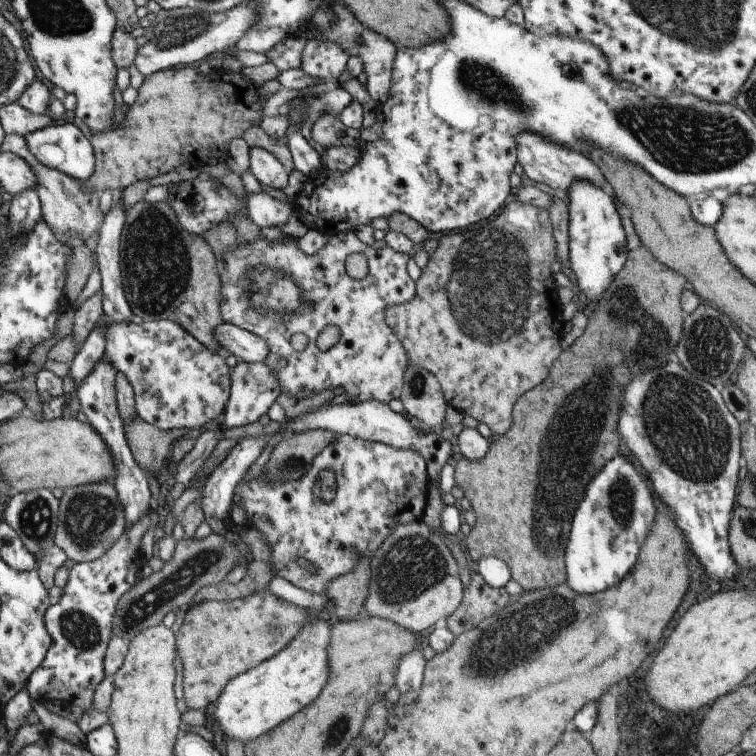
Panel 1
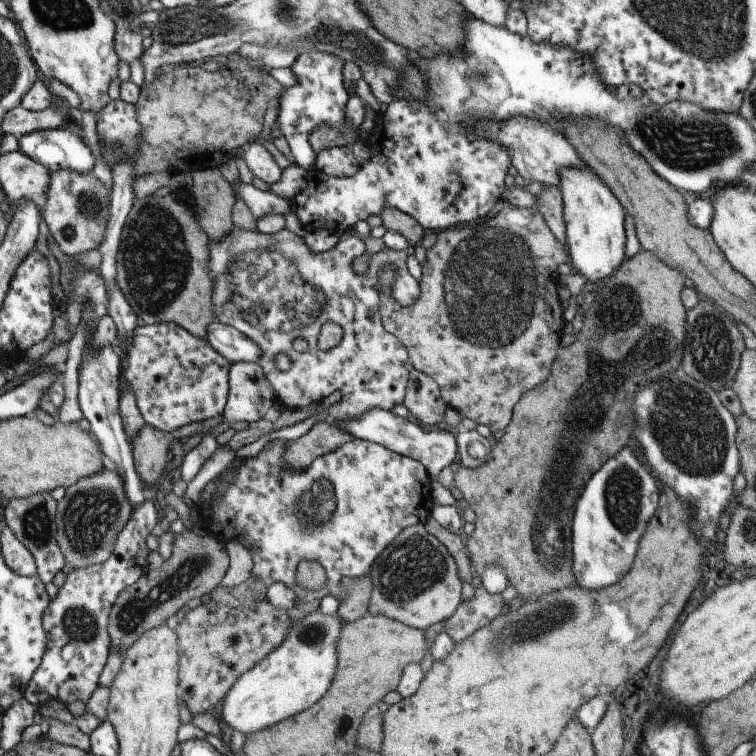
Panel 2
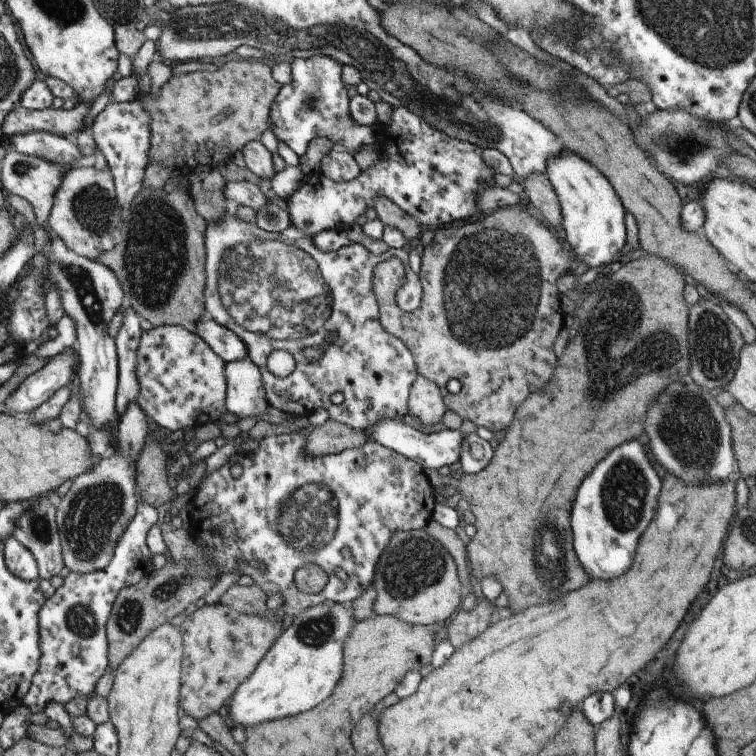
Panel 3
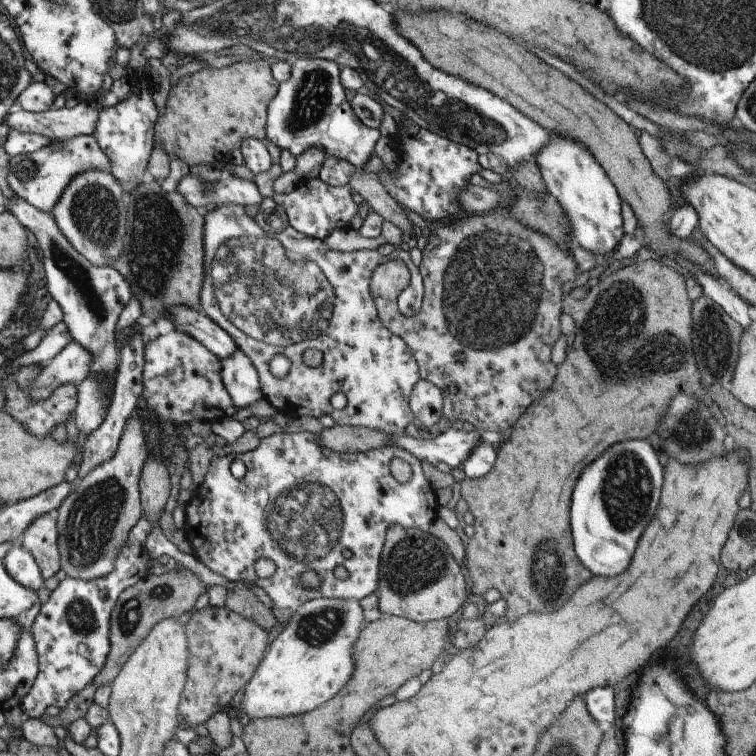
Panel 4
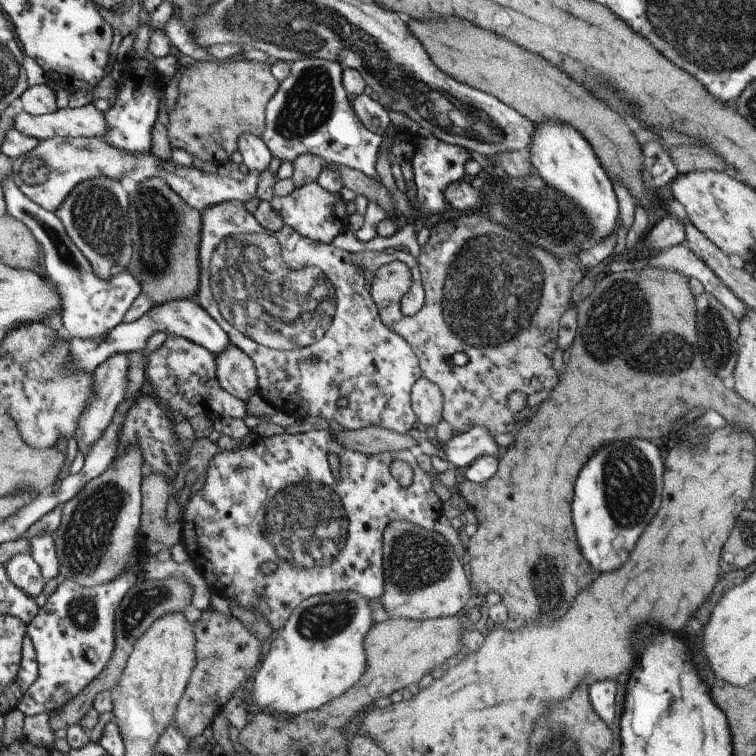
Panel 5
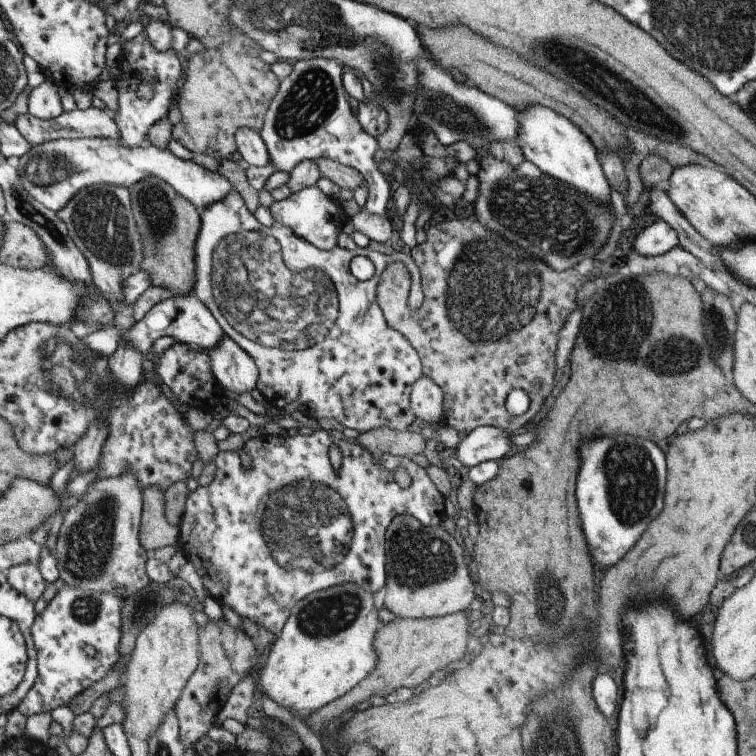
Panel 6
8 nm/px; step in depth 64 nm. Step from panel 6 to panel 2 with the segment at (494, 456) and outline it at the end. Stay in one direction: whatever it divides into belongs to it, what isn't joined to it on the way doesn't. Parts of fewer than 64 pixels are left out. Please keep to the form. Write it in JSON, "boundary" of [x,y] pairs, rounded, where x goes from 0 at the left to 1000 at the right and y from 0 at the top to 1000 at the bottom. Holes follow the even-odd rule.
{"boundary":[[[492,541],[483,545],[478,552],[467,552],[460,557],[444,557],[454,567],[458,567],[468,579],[504,587],[522,599],[546,606],[558,612],[567,631],[578,635],[579,626],[585,619],[598,614],[603,606],[604,582],[594,570],[561,571],[552,561],[505,541]]]}

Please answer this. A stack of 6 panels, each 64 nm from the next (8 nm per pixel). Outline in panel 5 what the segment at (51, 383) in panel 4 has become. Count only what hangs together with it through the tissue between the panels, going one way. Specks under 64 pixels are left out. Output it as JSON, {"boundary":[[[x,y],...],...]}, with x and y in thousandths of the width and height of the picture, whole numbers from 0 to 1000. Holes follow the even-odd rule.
{"boundary":[[[259,392],[254,396],[228,396],[210,403],[204,403],[198,411],[183,423],[173,427],[159,427],[148,437],[144,437],[138,444],[130,447],[107,448],[106,446],[94,446],[94,474],[91,475],[95,487],[91,489],[111,488],[114,492],[124,492],[144,471],[151,467],[192,467],[193,452],[198,450],[201,442],[206,439],[221,439],[222,443],[230,443],[250,450],[253,454],[274,460],[283,471],[302,458],[303,447],[299,438],[267,407]]]}

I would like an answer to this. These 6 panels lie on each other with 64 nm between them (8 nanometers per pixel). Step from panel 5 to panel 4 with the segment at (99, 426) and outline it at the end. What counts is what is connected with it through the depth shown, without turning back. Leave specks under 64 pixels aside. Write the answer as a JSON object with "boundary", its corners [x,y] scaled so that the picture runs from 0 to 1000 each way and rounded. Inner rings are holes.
{"boundary":[[[116,496],[103,508],[103,529],[99,540],[101,563],[106,571],[120,571],[138,558],[149,528],[152,500],[139,504],[130,496]]]}

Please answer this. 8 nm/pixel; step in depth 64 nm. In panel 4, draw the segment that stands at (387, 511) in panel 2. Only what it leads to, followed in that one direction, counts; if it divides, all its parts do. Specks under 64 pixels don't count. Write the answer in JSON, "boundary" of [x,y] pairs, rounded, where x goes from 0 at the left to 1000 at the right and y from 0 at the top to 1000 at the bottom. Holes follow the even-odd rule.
{"boundary":[[[407,570],[394,574],[362,573],[356,578],[345,581],[341,591],[336,595],[325,599],[303,599],[298,603],[283,604],[272,623],[270,635],[266,638],[265,643],[261,644],[258,656],[255,656],[253,663],[245,669],[245,693],[242,702],[246,712],[253,717],[255,735],[267,743],[270,749],[278,751],[280,757],[286,757],[286,759],[291,759],[291,762],[295,761],[296,765],[304,770],[325,770],[325,767],[328,767],[328,770],[336,770],[339,775],[347,778],[361,796],[360,803],[357,806],[354,804],[354,808],[356,812],[362,815],[366,820],[366,828],[378,825],[386,815],[389,815],[389,811],[398,799],[406,798],[409,794],[417,791],[444,790],[478,795],[481,790],[492,784],[499,784],[501,778],[501,763],[504,762],[504,733],[507,731],[507,720],[509,718],[511,702],[513,702],[513,698],[521,694],[532,694],[538,700],[554,698],[563,704],[579,684],[578,675],[582,667],[578,664],[575,648],[571,647],[569,638],[561,631],[554,606],[550,606],[544,598],[540,598],[537,594],[530,594],[529,591],[508,591],[483,599],[450,601],[437,594],[429,595],[429,593],[422,593],[422,585],[418,583],[418,577],[421,577],[421,574]],[[521,604],[532,606],[542,614],[546,627],[544,635],[540,635],[538,639],[530,640],[516,626],[516,610]],[[311,608],[320,608],[325,616],[325,627],[321,632],[311,632],[304,624],[304,615]],[[341,738],[357,738],[357,741],[361,741],[362,746],[365,746],[365,755],[356,765],[348,766],[339,761],[336,755],[336,743],[339,743]],[[447,749],[455,749],[455,751],[460,754],[460,765],[458,765],[458,767],[444,765],[442,754],[444,754]],[[409,754],[418,757],[425,765],[425,772],[418,779],[409,779],[399,774],[399,759]]]}

